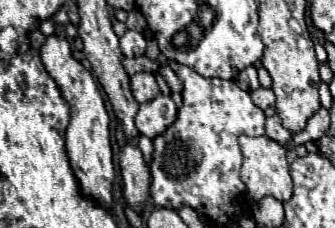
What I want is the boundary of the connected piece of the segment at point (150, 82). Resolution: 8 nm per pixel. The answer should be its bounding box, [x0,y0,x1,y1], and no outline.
[131,72,159,104]

